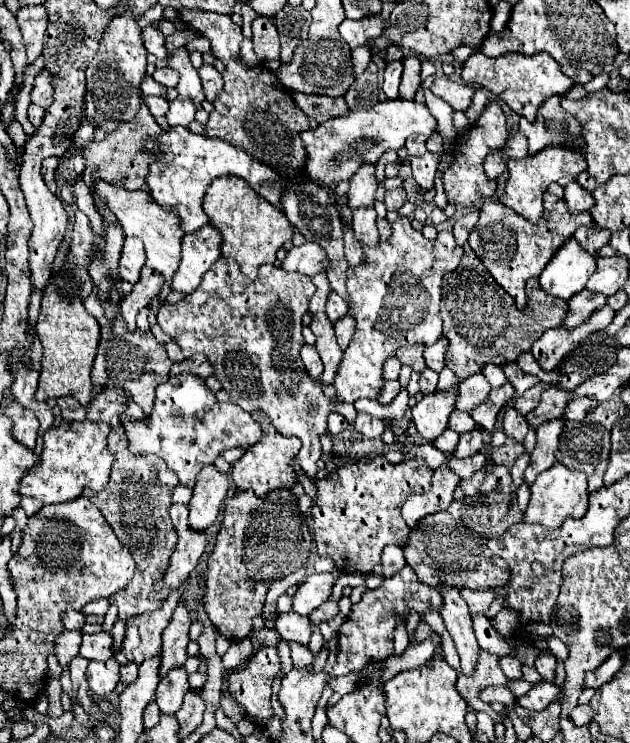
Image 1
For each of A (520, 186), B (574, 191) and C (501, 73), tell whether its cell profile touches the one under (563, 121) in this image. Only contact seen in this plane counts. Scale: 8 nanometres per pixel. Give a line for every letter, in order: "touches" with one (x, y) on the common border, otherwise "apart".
A: touches (556, 144)
B: apart
C: touches (538, 108)

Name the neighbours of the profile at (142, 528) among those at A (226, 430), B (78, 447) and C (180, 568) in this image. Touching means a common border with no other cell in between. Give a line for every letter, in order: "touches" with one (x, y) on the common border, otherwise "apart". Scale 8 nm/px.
A: touches (148, 453)
B: touches (110, 468)
C: touches (171, 553)

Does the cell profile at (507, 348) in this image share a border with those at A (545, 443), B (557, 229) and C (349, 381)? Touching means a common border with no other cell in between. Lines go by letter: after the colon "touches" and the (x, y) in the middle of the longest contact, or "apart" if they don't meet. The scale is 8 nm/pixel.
A: apart
B: touches (499, 283)
C: touches (440, 290)

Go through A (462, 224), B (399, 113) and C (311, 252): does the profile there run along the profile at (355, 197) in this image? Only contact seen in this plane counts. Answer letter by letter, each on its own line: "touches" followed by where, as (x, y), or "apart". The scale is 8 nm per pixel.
A: apart
B: touches (359, 167)
C: apart

